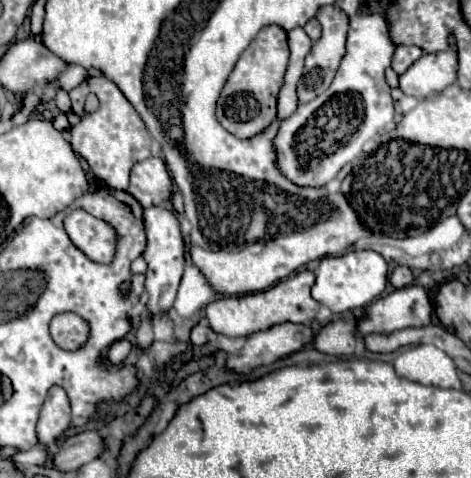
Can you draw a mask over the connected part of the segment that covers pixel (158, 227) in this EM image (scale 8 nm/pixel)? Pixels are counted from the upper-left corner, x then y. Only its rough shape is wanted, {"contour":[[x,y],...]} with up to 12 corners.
{"contour":[[144,209],[146,311],[166,315],[184,269],[174,211]]}

